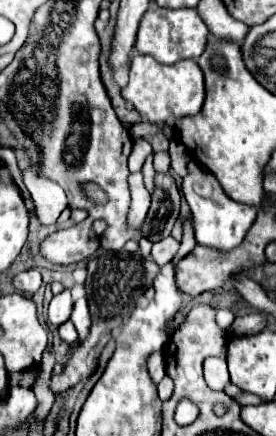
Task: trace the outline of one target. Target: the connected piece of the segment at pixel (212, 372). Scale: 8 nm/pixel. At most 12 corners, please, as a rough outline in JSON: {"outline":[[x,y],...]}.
{"outline":[[224,358],[204,360],[204,378],[212,390],[224,390],[230,374]]}

